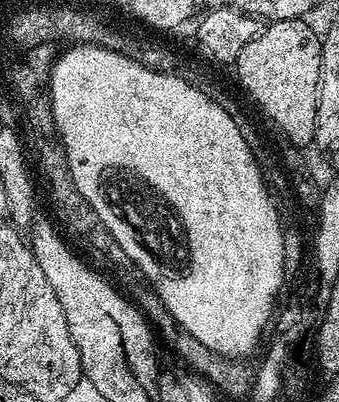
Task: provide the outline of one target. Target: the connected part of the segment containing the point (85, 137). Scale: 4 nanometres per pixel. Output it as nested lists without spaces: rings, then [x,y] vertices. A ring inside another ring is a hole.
[[[75,43],[74,48],[70,48],[66,53],[59,55],[55,59],[50,73],[54,75],[54,109],[56,113],[56,122],[54,127],[56,129],[56,136],[62,139],[60,141],[60,148],[70,151],[70,165],[72,166],[68,175],[71,181],[75,184],[76,190],[83,195],[83,202],[85,207],[90,212],[95,212],[99,215],[100,222],[104,224],[108,231],[111,232],[112,238],[116,238],[116,241],[120,244],[123,254],[126,255],[127,261],[131,265],[133,263],[140,271],[146,275],[146,280],[149,287],[160,298],[160,302],[164,302],[166,309],[172,314],[172,318],[176,321],[179,328],[182,331],[187,332],[188,335],[196,338],[197,342],[202,342],[209,349],[214,350],[216,354],[224,355],[231,358],[246,358],[249,352],[253,353],[256,349],[256,338],[258,337],[258,328],[262,328],[262,319],[264,318],[264,310],[268,304],[268,300],[272,295],[272,289],[278,288],[278,272],[281,266],[281,256],[284,253],[284,247],[282,247],[282,232],[278,228],[274,228],[274,210],[276,210],[276,200],[265,200],[264,192],[266,191],[266,185],[262,181],[262,172],[260,168],[256,168],[253,164],[253,160],[250,158],[250,152],[248,150],[248,144],[242,140],[241,133],[236,132],[236,129],[230,124],[230,115],[228,115],[222,106],[214,100],[213,96],[205,96],[196,84],[191,84],[189,79],[183,78],[178,74],[171,74],[169,72],[157,72],[151,68],[145,68],[142,64],[137,64],[132,58],[128,58],[124,54],[119,52],[113,52],[107,48],[101,48],[98,44],[79,44]]]

